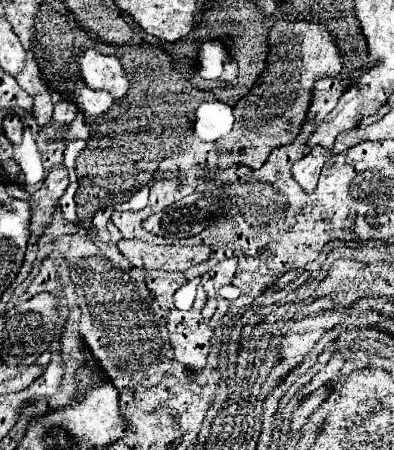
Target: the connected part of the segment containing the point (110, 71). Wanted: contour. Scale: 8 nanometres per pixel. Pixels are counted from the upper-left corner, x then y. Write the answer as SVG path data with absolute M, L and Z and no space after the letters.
M88 49L78 57L78 63L80 75L90 89L108 91L114 99L120 99L128 93L130 80L116 57Z

